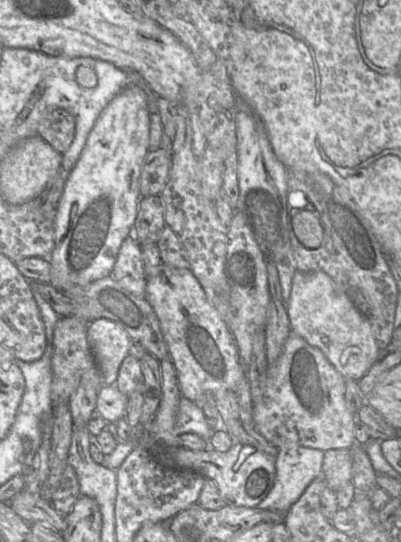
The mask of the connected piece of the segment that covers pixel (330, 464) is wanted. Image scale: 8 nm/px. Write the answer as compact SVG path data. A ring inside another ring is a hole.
M331 449L324 452L322 477L326 485L337 491L352 479L350 449Z

